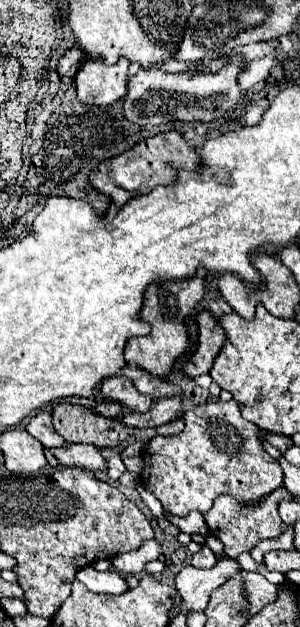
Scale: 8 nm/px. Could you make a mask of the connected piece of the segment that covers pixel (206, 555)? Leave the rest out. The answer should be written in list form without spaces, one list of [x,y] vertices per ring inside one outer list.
[[[203,545],[201,551],[195,553],[191,559],[191,565],[197,569],[211,569],[211,567],[215,567],[215,563],[217,563],[217,557],[207,545]]]

